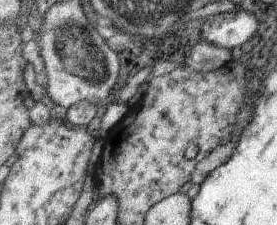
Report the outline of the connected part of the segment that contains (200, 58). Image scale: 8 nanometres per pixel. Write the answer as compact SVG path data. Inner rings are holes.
M201 40L186 56L186 66L193 72L211 72L235 61L235 54L216 44Z

